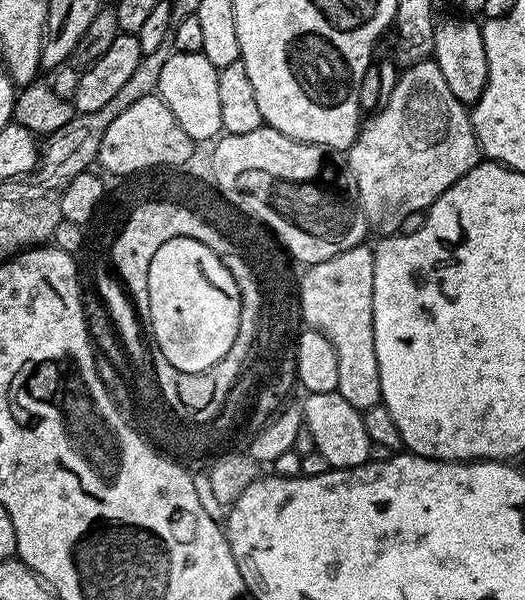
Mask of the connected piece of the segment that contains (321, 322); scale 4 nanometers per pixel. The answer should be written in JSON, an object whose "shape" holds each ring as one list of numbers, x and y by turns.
{"shape":[[366,243,358,244,353,250,345,250,345,254,337,254,337,258,329,258,325,262,317,262,306,269,298,285,299,311,301,320,308,329,327,337,337,350,337,391,349,406,358,412,368,412,371,408,380,407,381,370,377,366,377,346,373,334,373,262,375,253]]}

